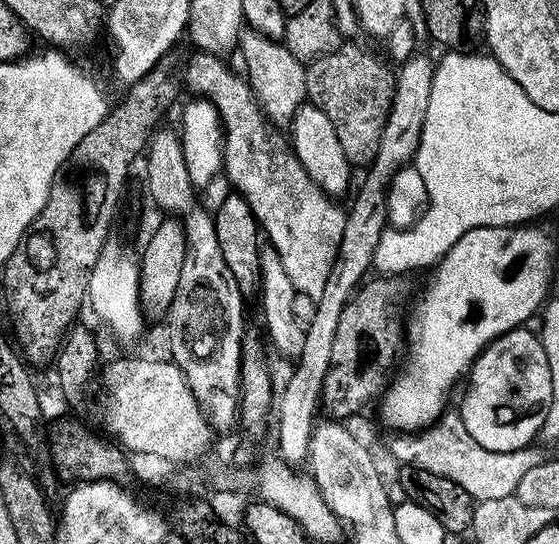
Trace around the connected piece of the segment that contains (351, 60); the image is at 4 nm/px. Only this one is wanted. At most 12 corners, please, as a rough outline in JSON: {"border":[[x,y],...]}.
{"border":[[344,42],[306,64],[307,99],[348,161],[375,158],[395,75]]}

